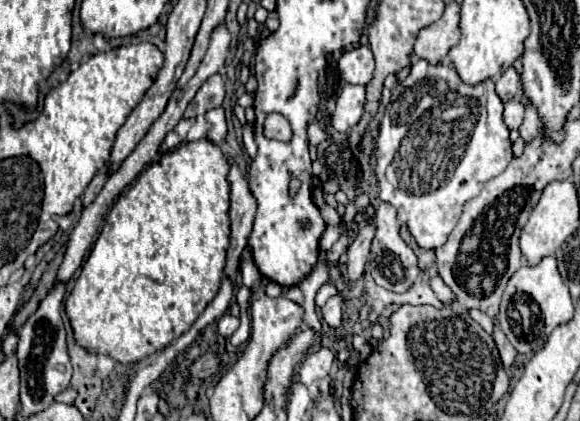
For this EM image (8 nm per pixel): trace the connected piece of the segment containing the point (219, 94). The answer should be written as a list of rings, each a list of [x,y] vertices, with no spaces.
[[[219,74],[209,76],[209,80],[205,80],[205,84],[197,90],[197,96],[189,102],[189,108],[185,110],[185,116],[203,116],[209,108],[217,108],[223,104],[225,98],[225,86]]]

